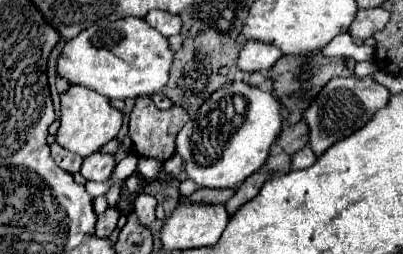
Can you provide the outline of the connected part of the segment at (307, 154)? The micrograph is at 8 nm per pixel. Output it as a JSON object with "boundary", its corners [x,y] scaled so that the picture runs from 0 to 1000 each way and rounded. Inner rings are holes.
{"boundary":[[[757,575],[752,591],[742,591],[742,598],[727,614],[727,669],[767,661],[782,630],[787,630],[787,614],[782,614],[782,598],[772,591],[772,575]]]}

